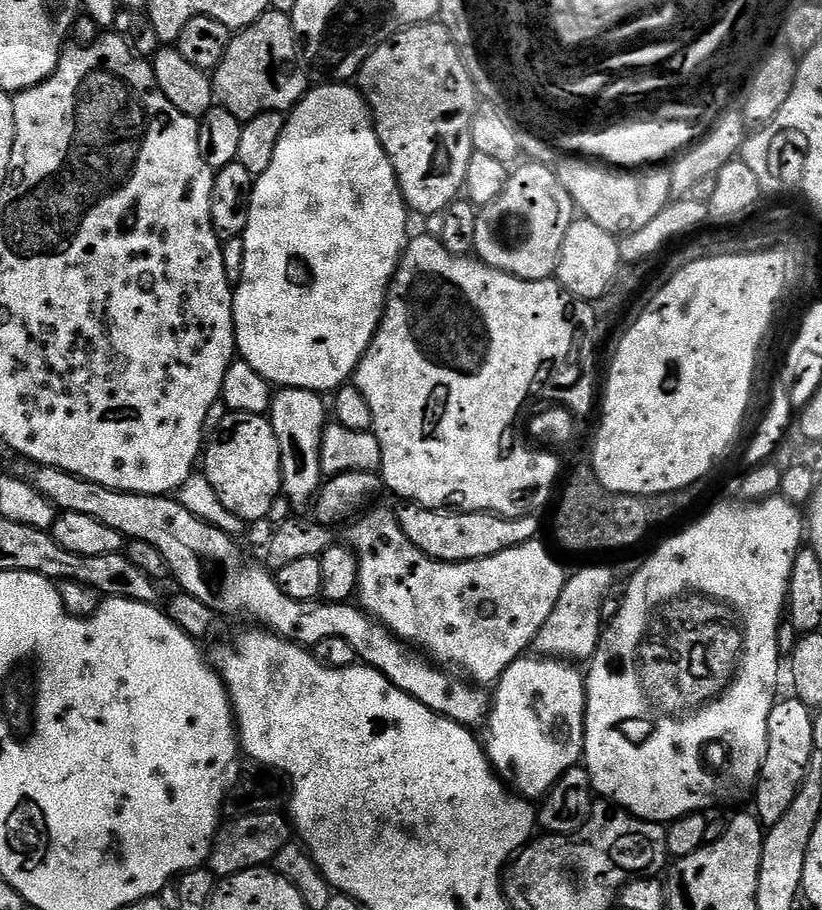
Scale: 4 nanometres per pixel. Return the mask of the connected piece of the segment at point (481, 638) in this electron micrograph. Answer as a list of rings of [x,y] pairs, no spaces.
[[[395,511],[372,512],[352,532],[351,547],[359,565],[358,600],[360,596],[364,611],[393,636],[417,649],[425,648],[420,650],[441,665],[461,668],[456,670],[469,681],[492,686],[515,660],[527,653],[524,652],[527,648],[533,647],[538,630],[542,630],[546,618],[550,618],[564,589],[566,571],[548,553],[547,546],[540,543],[539,539],[527,540],[481,560],[445,564],[442,560],[431,560],[408,541]]]

